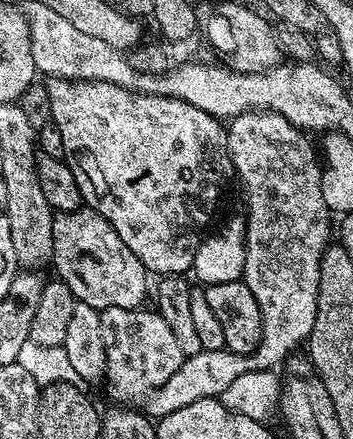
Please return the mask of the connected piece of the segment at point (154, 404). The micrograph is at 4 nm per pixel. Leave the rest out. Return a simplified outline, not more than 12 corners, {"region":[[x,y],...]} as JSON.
{"region":[[284,115],[226,130],[246,192],[242,280],[262,341],[185,358],[157,419],[274,369],[316,323],[332,212]]}

